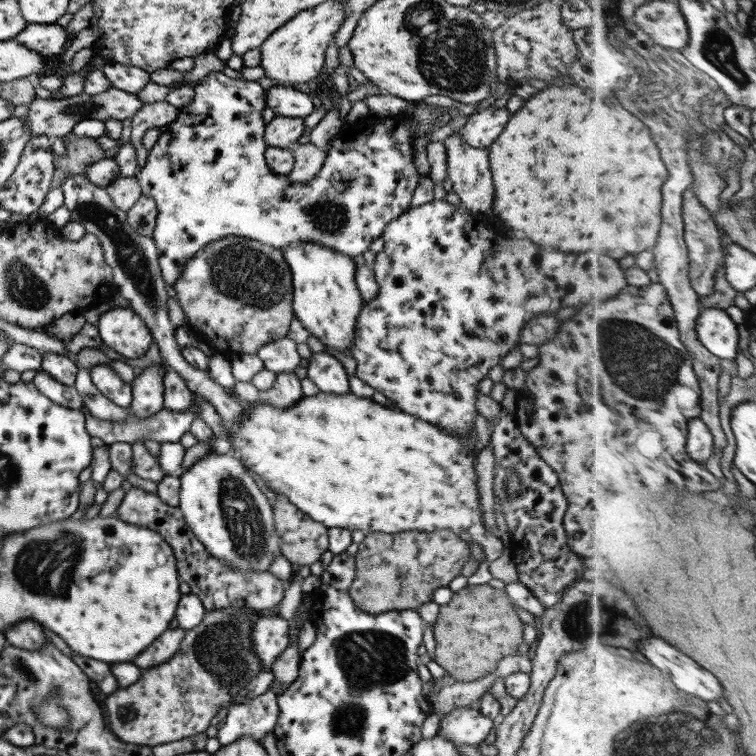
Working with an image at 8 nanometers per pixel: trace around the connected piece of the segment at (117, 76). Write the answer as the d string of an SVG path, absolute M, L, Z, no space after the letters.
M103 64L101 72L111 87L130 93L139 92L150 81L148 72L121 64Z

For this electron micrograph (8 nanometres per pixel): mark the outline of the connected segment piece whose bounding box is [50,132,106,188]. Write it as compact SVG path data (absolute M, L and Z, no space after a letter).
M68 132L62 137L62 142L65 146L65 154L61 157L55 156L53 160L51 188L60 186L65 176L84 177L84 169L89 164L106 157L95 138L78 137Z

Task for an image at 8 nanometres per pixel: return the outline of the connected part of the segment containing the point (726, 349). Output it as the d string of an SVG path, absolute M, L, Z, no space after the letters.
M704 309L697 319L701 344L727 365L739 354L739 330L725 309Z

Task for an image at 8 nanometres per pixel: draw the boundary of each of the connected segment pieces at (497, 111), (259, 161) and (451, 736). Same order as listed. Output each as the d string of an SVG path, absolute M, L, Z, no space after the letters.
M487 107L467 116L466 122L459 130L459 138L471 147L488 150L507 120L509 114L505 108Z
M210 71L196 84L193 84L193 90L194 95L191 97L190 102L199 102L199 108L197 108L197 104L193 106L193 104L189 102L178 109L177 128L175 128L175 132L163 132L159 134L153 147L147 153L146 162L142 165L140 170L137 170L133 177L136 184L139 186L141 195L154 200L157 217L151 237L155 242L154 246L156 247L156 256L162 280L165 285L170 285L171 287L177 275L179 275L183 263L185 263L187 259L193 257L195 252L203 248L203 246L226 236L247 237L248 239L275 247L276 249L291 244L311 241L313 243L319 243L327 248L335 249L335 251L348 257L362 254L368 249L369 244L371 244L374 238L381 236L383 228L385 228L391 220L396 219L410 208L409 202L411 202L411 197L413 196L413 191L417 186L417 182L419 178L425 177L418 174L413 165L413 142L415 142L416 138L423 138L427 132L431 132L431 130L433 130L433 122L435 122L439 116L446 112L455 112L449 108L436 107L435 105L418 101L409 103L407 110L394 116L379 118L369 115L362 121L358 120L344 125L339 129L339 132L331 138L329 149L325 152L326 156L323 167L319 170L319 173L307 183L290 183L285 175L271 173L271 170L267 168L264 162L264 151L267 147L263 140L265 124L263 124L263 120L261 119L261 111L266 108L265 91L257 81L231 79L223 75L221 71Z
M477 708L456 709L440 716L437 734L453 744L479 745L497 721L481 715Z

